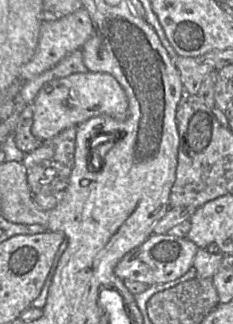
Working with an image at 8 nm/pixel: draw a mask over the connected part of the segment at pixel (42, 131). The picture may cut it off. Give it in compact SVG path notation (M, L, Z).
M103 72L73 73L45 83L32 101L33 123L31 132L40 140L47 140L61 131L78 126L86 120L107 115L124 121L128 115L128 98L123 87L110 74Z

